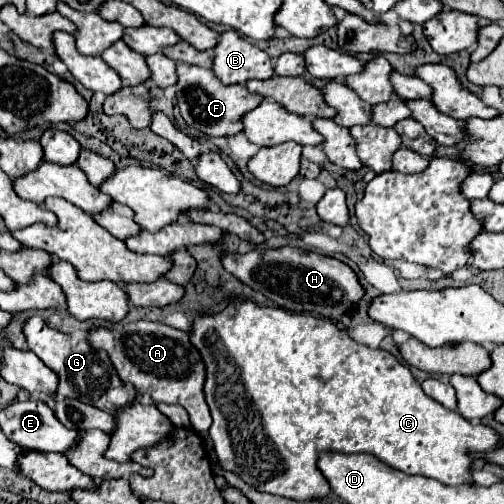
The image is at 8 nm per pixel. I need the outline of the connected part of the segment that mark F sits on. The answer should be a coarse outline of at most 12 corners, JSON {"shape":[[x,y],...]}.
{"shape":[[178,64],[176,104],[188,126],[238,134],[262,96]]}

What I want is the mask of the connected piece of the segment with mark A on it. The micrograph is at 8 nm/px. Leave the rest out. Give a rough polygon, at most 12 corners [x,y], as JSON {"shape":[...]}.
{"shape":[[162,322],[96,328],[124,384],[212,424],[206,366],[190,334]]}

